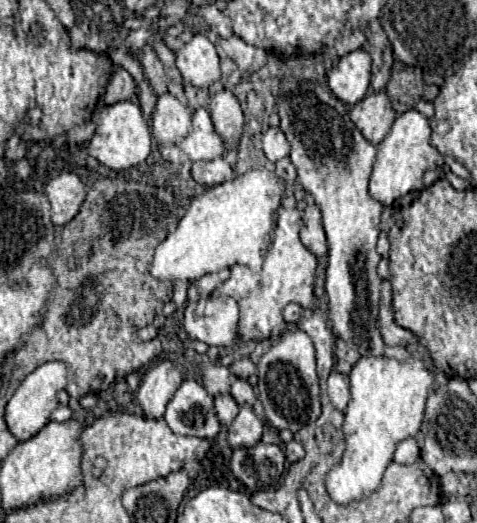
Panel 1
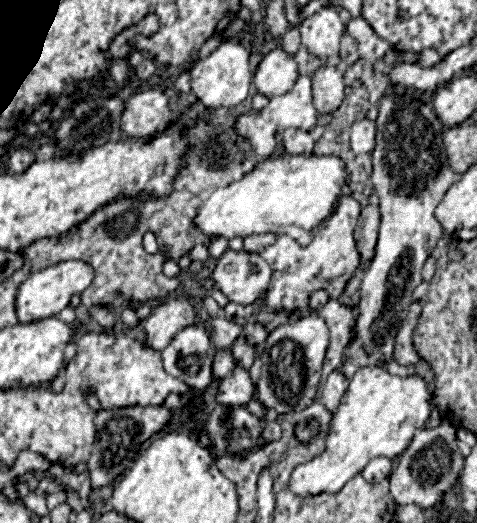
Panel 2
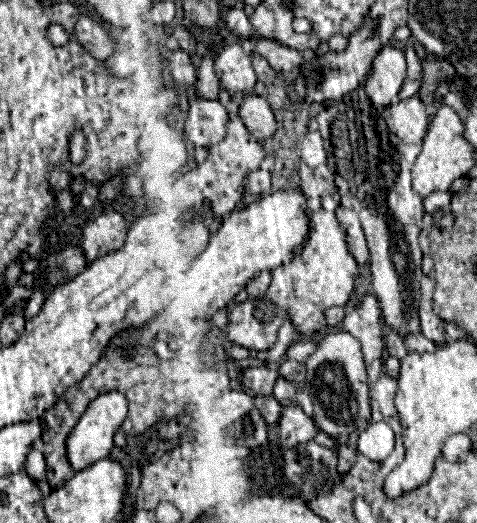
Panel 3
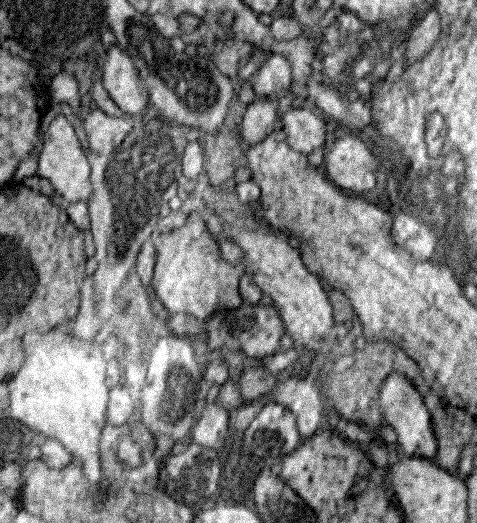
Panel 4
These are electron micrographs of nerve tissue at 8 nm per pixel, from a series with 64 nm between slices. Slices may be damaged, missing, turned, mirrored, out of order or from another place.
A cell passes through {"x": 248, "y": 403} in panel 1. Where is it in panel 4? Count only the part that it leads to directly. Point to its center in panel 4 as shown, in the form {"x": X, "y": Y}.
{"x": 228, "y": 396}

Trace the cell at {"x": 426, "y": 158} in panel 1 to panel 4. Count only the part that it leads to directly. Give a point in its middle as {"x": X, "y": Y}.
{"x": 62, "y": 165}

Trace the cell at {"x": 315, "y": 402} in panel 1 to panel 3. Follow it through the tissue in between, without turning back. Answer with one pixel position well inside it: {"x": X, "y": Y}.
{"x": 337, "y": 381}

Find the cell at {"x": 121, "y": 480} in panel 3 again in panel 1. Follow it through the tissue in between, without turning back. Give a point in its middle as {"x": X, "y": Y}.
{"x": 50, "y": 466}

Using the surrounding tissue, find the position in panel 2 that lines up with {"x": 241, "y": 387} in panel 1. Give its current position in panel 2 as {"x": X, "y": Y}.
{"x": 245, "y": 352}

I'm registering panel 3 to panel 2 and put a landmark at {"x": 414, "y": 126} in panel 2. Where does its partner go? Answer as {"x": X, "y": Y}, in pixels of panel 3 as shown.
{"x": 354, "y": 119}

